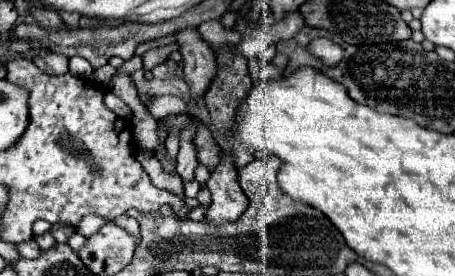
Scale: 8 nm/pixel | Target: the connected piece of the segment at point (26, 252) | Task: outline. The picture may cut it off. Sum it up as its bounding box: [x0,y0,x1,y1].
[17,239,41,259]

